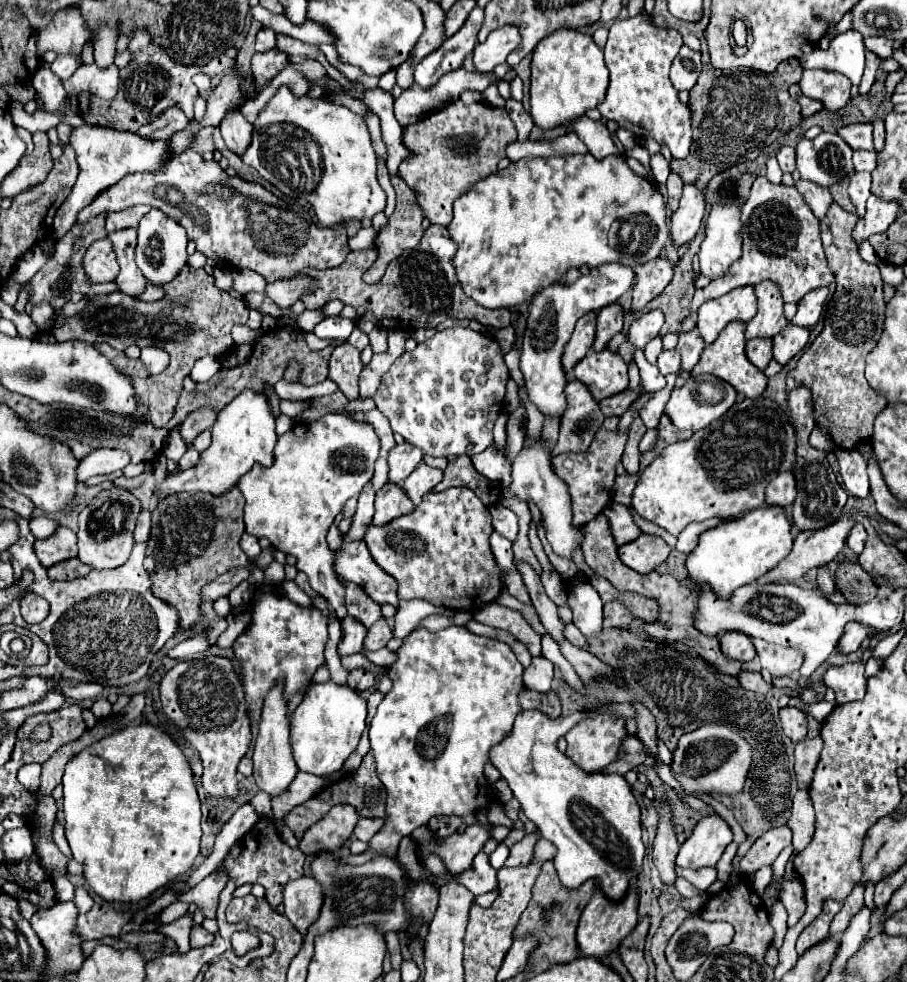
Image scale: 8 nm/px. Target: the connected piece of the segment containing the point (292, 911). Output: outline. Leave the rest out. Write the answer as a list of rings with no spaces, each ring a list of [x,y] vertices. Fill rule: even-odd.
[[[301,876],[285,884],[283,904],[285,904],[285,916],[301,932],[305,940],[309,926],[319,918],[323,906],[323,888],[315,878]]]

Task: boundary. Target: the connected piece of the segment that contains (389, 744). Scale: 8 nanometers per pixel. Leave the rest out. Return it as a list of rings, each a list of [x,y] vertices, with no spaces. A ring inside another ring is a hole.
[[[449,626],[437,634],[423,628],[413,630],[401,650],[399,660],[389,668],[393,690],[379,704],[375,718],[369,726],[369,742],[377,762],[377,776],[387,790],[385,824],[369,840],[369,848],[377,854],[395,856],[399,842],[411,836],[415,828],[421,828],[433,816],[459,816],[465,826],[483,824],[491,826],[487,814],[487,788],[483,778],[483,764],[489,760],[489,748],[503,740],[511,732],[513,720],[519,714],[519,692],[523,686],[523,666],[515,658],[513,650],[495,638],[477,636],[463,626]]]

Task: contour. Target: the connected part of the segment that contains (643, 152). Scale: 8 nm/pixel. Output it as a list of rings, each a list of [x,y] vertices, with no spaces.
[[[637,144],[636,146],[637,147],[634,147],[630,150],[626,150],[624,152],[625,157],[627,158],[632,157],[632,158],[639,160],[645,166],[645,168],[649,170],[652,180],[655,181],[653,178],[653,173],[649,166],[650,155],[648,151],[644,147],[641,147],[642,145]]]

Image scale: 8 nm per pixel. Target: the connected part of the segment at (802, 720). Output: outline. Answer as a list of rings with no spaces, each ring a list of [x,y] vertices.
[[[785,706],[781,708],[781,726],[787,738],[791,738],[795,744],[805,740],[807,736],[807,718],[801,710],[793,708],[793,706]]]

